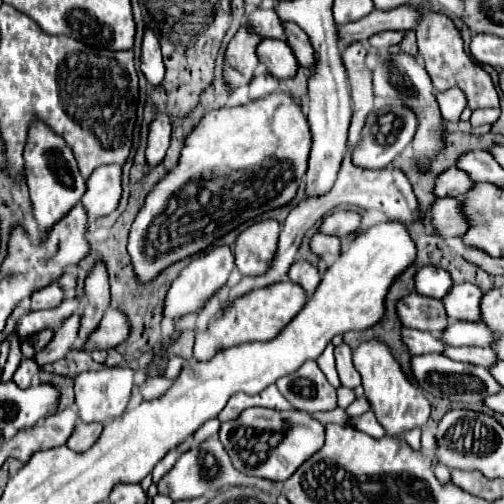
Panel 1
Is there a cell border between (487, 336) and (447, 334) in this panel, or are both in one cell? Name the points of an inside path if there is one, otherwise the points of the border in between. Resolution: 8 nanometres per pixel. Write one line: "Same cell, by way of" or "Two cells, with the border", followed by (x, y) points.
Same cell, by way of (467, 334)

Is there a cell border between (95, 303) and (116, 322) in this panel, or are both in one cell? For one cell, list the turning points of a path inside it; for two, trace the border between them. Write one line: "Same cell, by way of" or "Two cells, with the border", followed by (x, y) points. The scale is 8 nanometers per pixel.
Two cells, with the border (82, 340), (90, 337), (90, 333), (99, 325), (107, 308), (110, 307)

